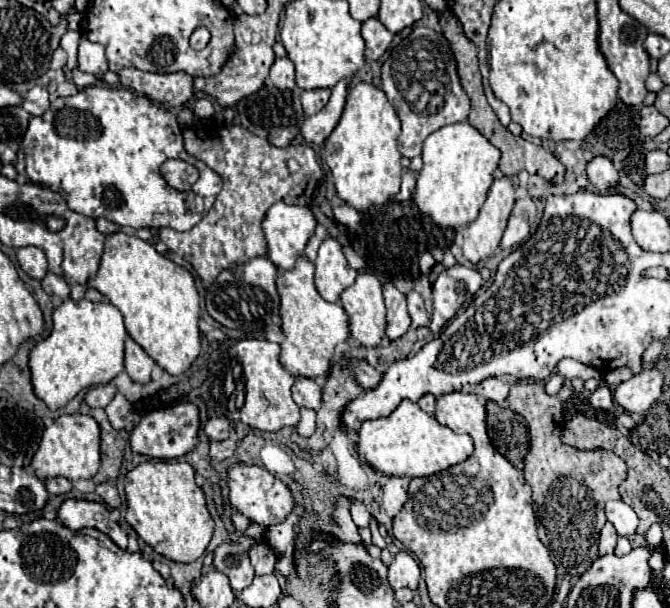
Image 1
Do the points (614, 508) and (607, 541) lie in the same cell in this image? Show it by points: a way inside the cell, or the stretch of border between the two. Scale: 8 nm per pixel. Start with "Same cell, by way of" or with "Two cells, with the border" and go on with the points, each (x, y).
Two cells, with the border (606, 522), (610, 522), (615, 527), (618, 537)

